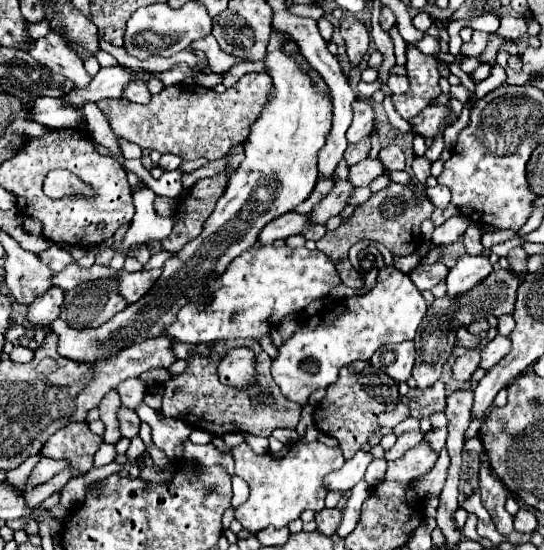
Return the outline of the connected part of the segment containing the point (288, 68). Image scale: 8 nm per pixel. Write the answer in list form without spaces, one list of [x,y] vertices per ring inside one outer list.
[[[274,51],[268,53],[264,61],[272,77],[274,91],[266,109],[252,125],[250,137],[244,145],[244,161],[236,173],[230,175],[226,191],[218,199],[202,233],[184,245],[174,259],[164,263],[162,275],[140,301],[130,303],[108,323],[96,329],[72,329],[62,319],[56,319],[52,329],[60,337],[58,353],[62,357],[80,363],[96,363],[108,359],[120,349],[126,349],[130,345],[128,333],[140,333],[142,339],[160,337],[184,305],[192,301],[208,301],[208,295],[202,293],[208,289],[208,281],[224,273],[240,253],[258,247],[258,235],[264,225],[282,213],[294,211],[294,207],[310,197],[318,177],[318,151],[324,147],[328,129],[332,127],[332,103],[326,95],[314,91],[310,77],[292,57],[286,57],[282,51]]]

